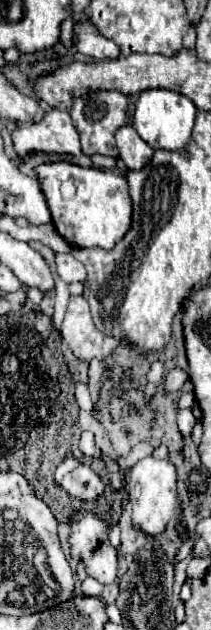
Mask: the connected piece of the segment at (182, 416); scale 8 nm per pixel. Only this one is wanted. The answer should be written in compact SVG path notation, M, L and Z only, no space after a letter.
M179 410L177 412L177 426L179 426L179 432L183 438L191 436L191 430L195 426L195 418L193 418L191 410Z

